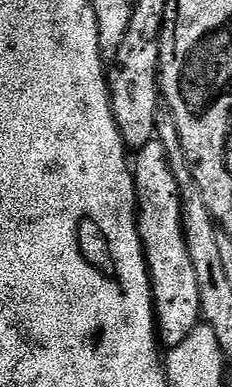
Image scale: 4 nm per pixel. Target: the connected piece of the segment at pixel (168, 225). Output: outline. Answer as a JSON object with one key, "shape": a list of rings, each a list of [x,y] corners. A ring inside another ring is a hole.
{"shape":[[[155,140],[144,144],[132,158],[136,217],[146,267],[150,273],[150,291],[154,297],[154,321],[159,343],[169,348],[188,337],[192,328],[200,325],[200,287],[196,285],[196,271],[188,256],[182,231],[182,203],[178,196],[176,176],[172,176],[170,158],[162,143]]]}

